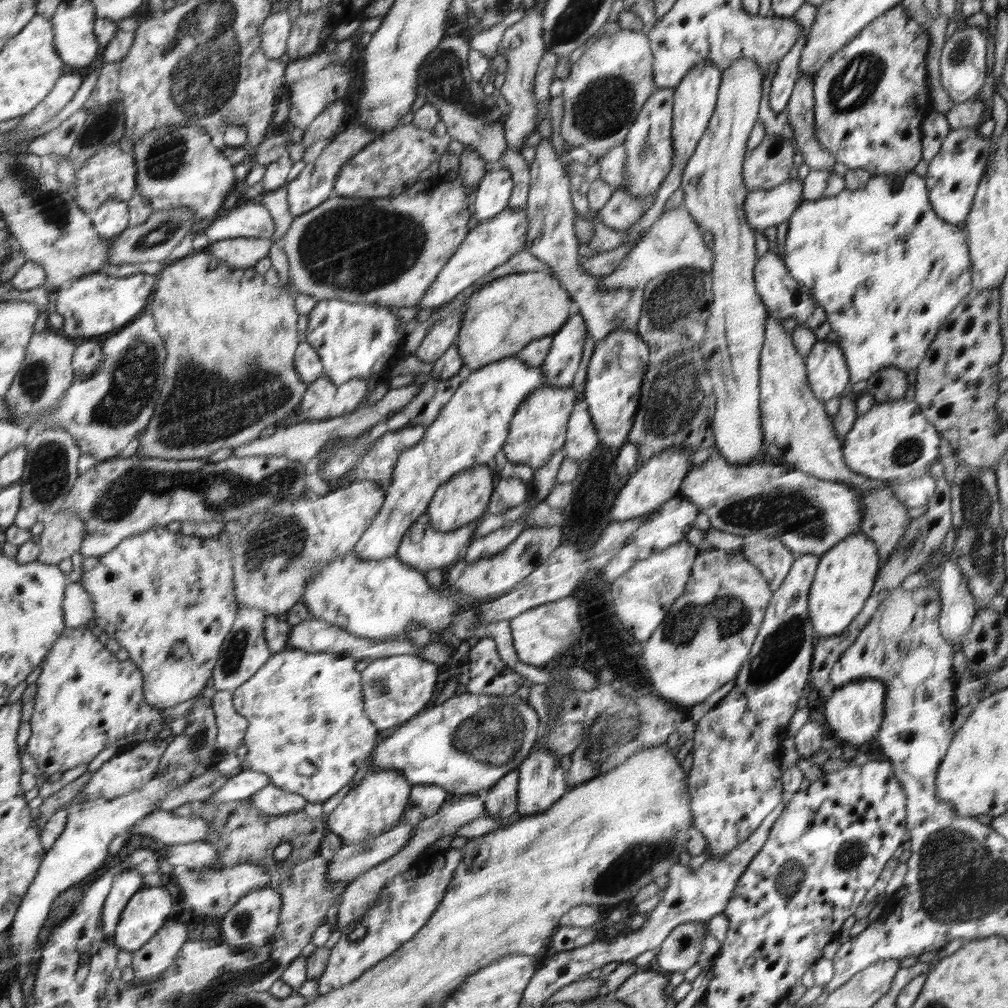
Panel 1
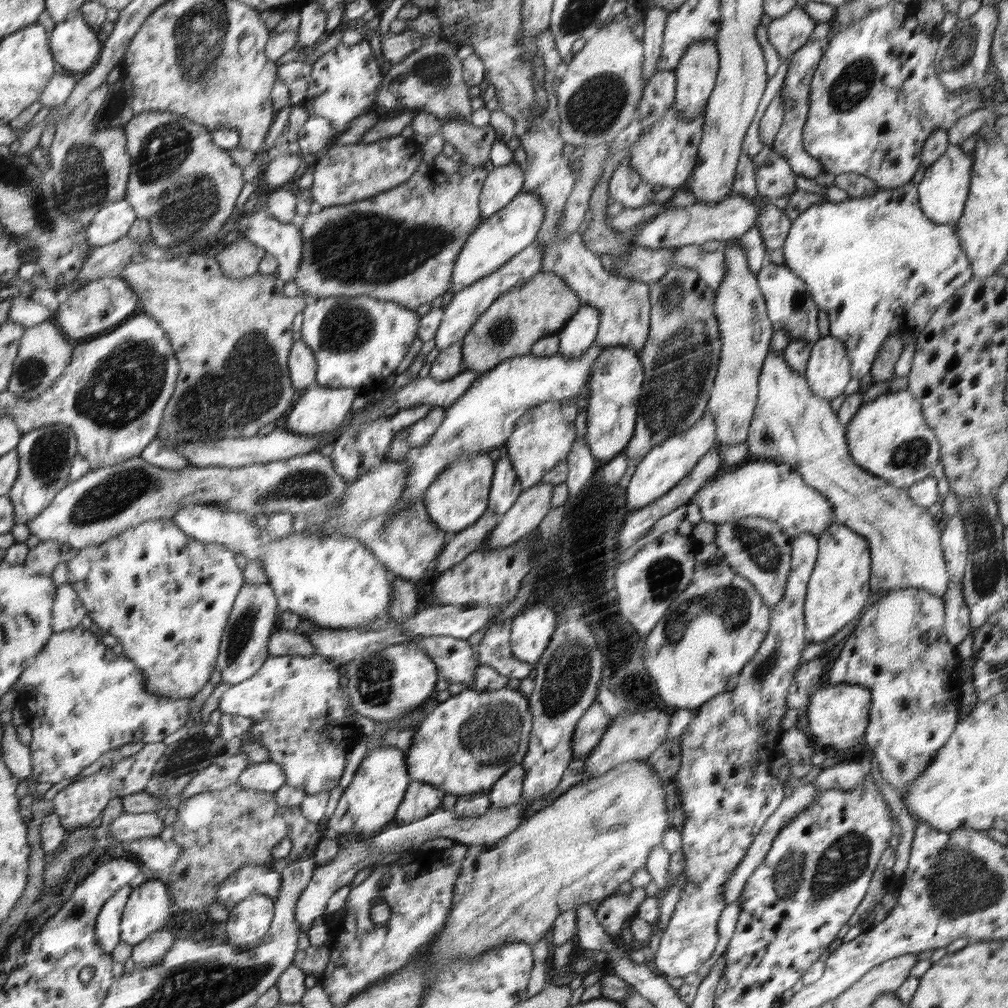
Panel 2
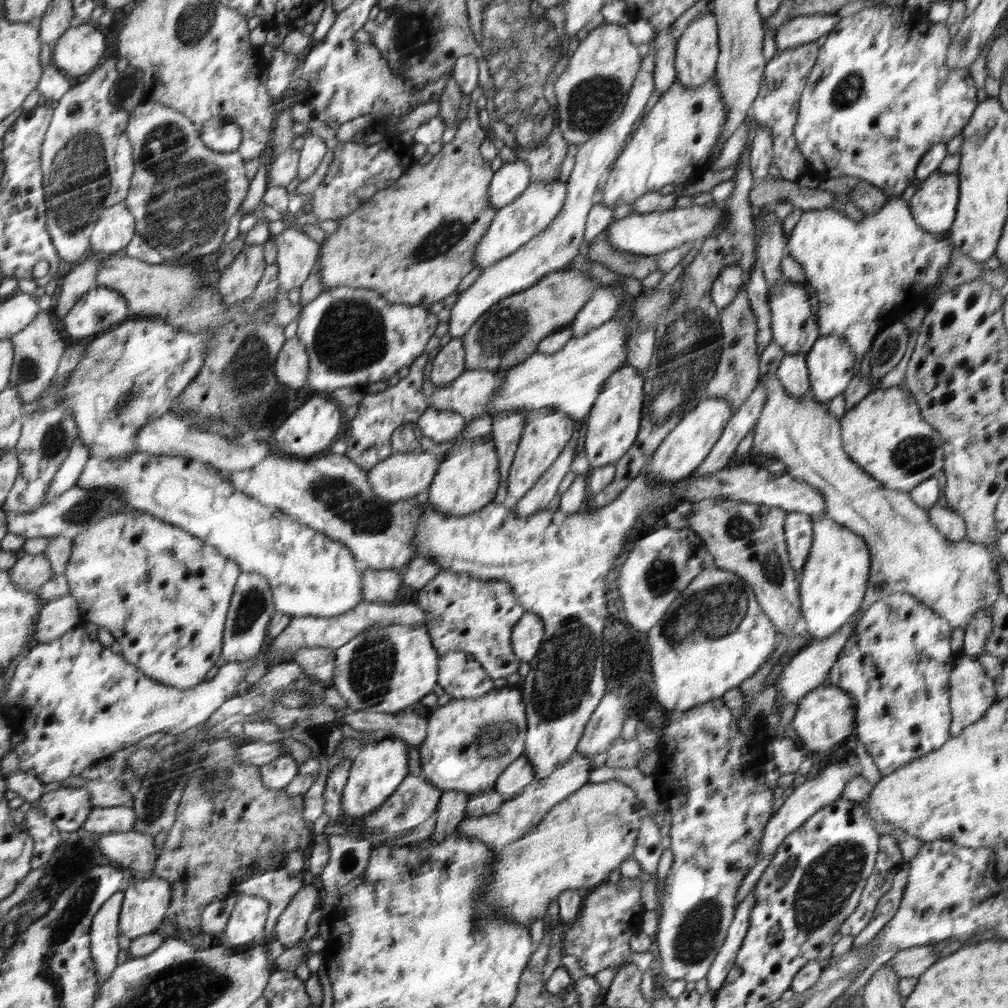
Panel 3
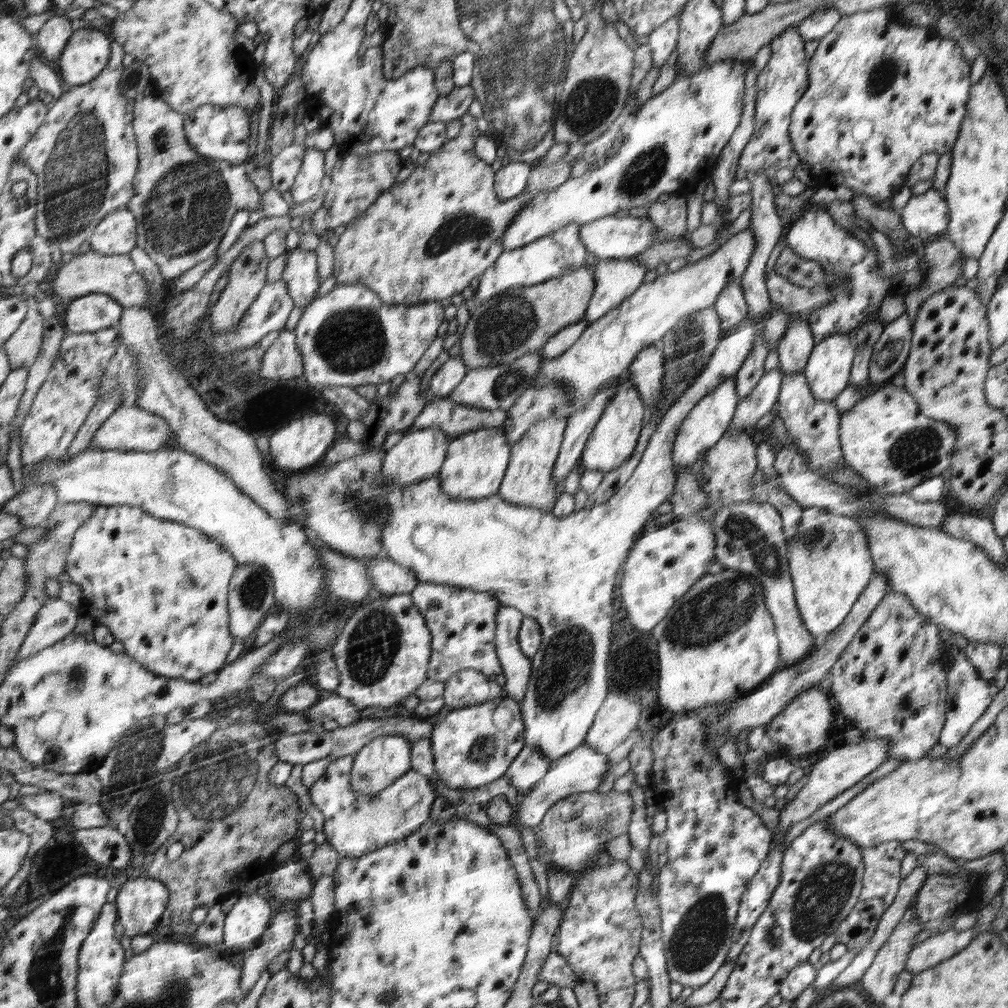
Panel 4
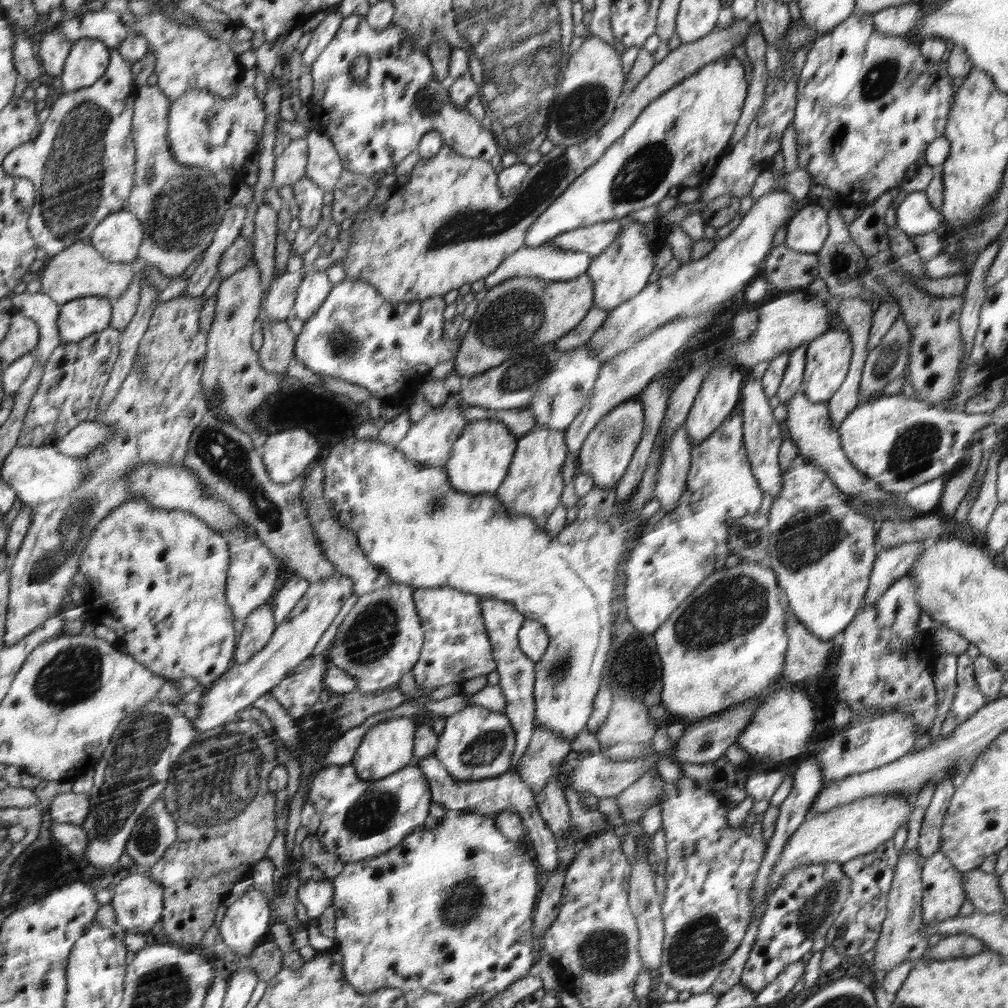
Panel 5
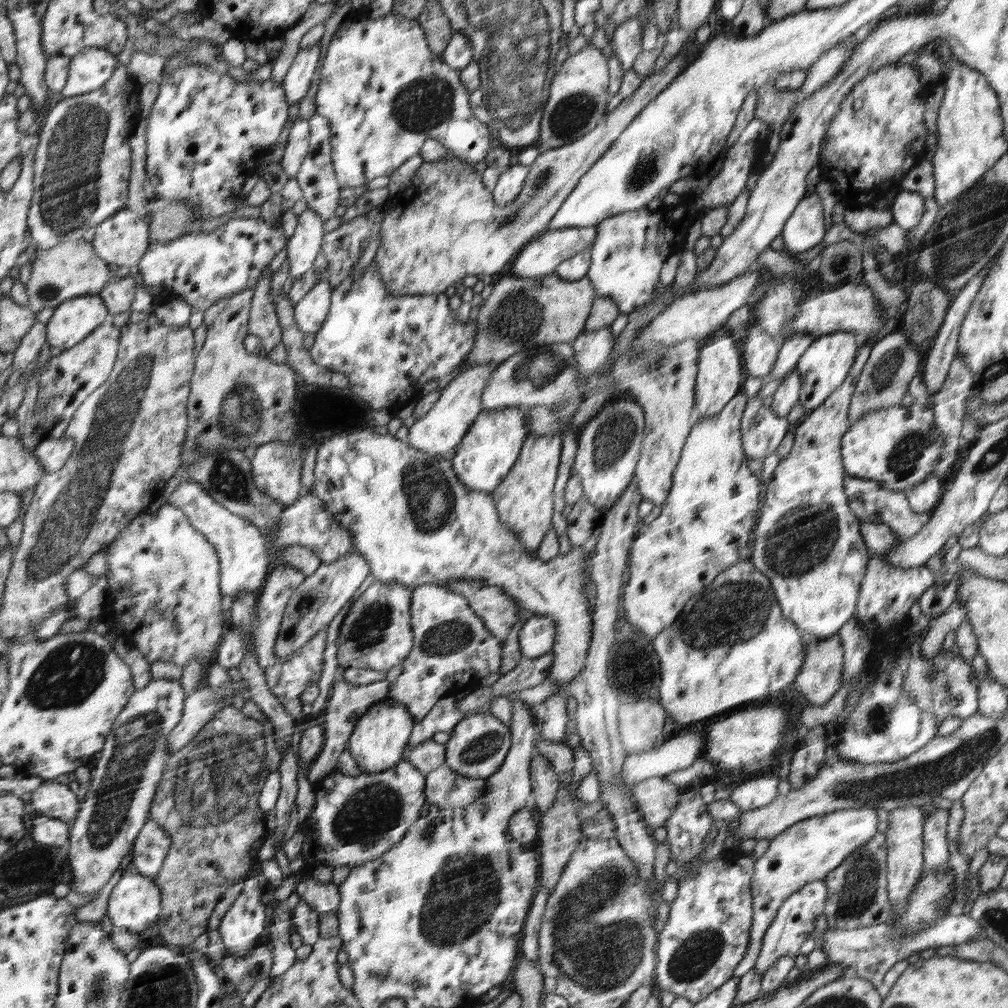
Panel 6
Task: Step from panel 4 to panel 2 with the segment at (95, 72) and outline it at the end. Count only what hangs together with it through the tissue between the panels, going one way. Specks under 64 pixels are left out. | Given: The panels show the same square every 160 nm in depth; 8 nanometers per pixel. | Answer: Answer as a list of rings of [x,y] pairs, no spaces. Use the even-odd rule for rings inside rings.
[[[76,10],[66,20],[57,23],[51,36],[57,62],[74,73],[86,72],[101,60],[102,43],[98,31],[81,10]]]

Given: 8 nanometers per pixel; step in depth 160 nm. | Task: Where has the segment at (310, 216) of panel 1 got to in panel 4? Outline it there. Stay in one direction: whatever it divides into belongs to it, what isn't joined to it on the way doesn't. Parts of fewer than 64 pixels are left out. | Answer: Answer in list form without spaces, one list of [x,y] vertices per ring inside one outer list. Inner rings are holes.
[[[464,113],[460,119],[460,133],[454,139],[446,141],[422,166],[415,168],[404,182],[395,183],[365,213],[346,225],[346,231],[333,248],[332,276],[336,278],[336,285],[367,286],[390,305],[420,305],[460,294],[472,282],[472,278],[482,278],[485,270],[501,256],[503,250],[500,239],[524,205],[528,205],[530,199],[540,191],[556,189],[570,180],[574,171],[572,165],[581,158],[582,148],[573,148],[548,166],[540,164],[534,167],[525,192],[520,197],[502,200],[493,187],[495,172],[491,163],[477,157],[477,136],[484,134],[476,127],[477,118]]]

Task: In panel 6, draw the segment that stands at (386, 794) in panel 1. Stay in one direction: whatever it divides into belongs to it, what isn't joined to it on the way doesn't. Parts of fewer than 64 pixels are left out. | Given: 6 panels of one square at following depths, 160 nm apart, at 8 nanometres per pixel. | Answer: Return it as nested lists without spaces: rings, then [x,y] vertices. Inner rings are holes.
[[[390,700],[372,705],[367,711],[358,718],[347,745],[352,758],[356,760],[362,772],[379,773],[391,769],[397,762],[404,760],[402,752],[408,746],[414,720],[406,706],[390,704]]]

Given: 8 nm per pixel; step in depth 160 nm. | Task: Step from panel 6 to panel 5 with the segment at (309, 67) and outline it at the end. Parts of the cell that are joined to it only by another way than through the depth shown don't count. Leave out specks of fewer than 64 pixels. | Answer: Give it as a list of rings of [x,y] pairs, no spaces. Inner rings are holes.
[[[340,11],[330,13],[321,21],[318,27],[311,31],[311,41],[302,53],[301,66],[311,66],[314,61],[320,56],[320,53],[326,48],[326,45],[332,40],[332,37],[338,32],[340,24],[344,17]]]

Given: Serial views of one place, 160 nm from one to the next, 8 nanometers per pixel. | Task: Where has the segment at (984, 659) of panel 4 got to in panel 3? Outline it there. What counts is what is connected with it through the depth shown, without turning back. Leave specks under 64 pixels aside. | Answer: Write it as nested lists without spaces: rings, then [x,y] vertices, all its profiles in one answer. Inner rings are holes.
[[[983,608],[981,612],[977,612],[975,618],[971,618],[969,625],[964,629],[963,651],[961,654],[978,658],[988,642],[988,637],[993,629],[993,622],[990,617],[990,610]]]

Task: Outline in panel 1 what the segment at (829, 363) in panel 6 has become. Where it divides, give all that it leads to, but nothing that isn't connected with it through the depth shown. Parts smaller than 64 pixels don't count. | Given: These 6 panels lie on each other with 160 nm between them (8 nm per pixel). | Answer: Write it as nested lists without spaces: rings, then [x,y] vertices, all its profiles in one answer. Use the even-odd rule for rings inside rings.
[[[817,341],[805,356],[809,385],[813,393],[823,401],[838,396],[848,380],[848,368],[842,350],[832,341]]]

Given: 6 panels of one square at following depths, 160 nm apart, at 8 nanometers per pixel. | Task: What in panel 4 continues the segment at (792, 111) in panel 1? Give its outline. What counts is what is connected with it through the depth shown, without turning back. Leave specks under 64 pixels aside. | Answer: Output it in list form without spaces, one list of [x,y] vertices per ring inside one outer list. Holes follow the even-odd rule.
[[[798,24],[784,29],[769,42],[772,56],[757,76],[754,130],[738,159],[736,180],[746,179],[752,182],[754,177],[762,172],[766,179],[775,182],[778,170],[782,168],[794,170],[798,163],[802,162],[794,150],[789,135],[789,124],[795,104],[808,88],[807,68],[810,59],[804,52],[804,44],[805,40],[800,36]]]

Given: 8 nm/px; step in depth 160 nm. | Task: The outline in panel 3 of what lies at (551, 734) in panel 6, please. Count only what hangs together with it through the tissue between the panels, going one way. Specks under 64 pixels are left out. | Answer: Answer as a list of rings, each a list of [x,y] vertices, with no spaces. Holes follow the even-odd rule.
[[[523,754],[497,778],[495,790],[500,792],[505,802],[510,801],[534,779],[535,772],[531,762],[526,758],[526,754]]]

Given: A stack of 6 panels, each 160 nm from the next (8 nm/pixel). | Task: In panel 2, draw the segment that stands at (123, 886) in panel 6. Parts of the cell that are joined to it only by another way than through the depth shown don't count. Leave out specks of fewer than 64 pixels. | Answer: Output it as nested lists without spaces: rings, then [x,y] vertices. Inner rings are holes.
[[[150,880],[150,882],[142,883],[139,887],[134,887],[134,892],[131,894],[129,905],[123,918],[122,942],[138,946],[138,944],[146,942],[155,932],[166,928],[171,897],[167,885],[168,883],[164,880]]]

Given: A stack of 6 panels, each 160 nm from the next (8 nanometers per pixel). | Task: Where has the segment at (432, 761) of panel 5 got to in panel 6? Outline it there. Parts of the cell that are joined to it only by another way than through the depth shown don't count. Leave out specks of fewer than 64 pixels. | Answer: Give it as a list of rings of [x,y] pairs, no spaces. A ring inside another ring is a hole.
[[[446,763],[426,775],[425,796],[440,810],[466,806],[486,794],[487,779],[455,773]]]

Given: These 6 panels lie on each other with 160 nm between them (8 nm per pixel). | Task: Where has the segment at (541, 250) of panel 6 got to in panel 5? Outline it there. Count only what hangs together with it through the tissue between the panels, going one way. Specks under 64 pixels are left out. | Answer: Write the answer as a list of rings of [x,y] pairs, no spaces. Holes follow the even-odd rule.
[[[620,219],[597,222],[581,229],[560,233],[560,236],[550,241],[550,245],[562,251],[582,252],[597,257],[618,240],[622,225],[623,221]]]

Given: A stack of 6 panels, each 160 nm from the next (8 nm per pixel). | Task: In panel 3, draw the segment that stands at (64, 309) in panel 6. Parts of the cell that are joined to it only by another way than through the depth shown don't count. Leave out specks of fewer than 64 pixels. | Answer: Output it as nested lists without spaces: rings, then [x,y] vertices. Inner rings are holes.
[[[104,286],[88,291],[64,322],[67,332],[77,341],[116,329],[129,320],[129,315],[125,295]]]

